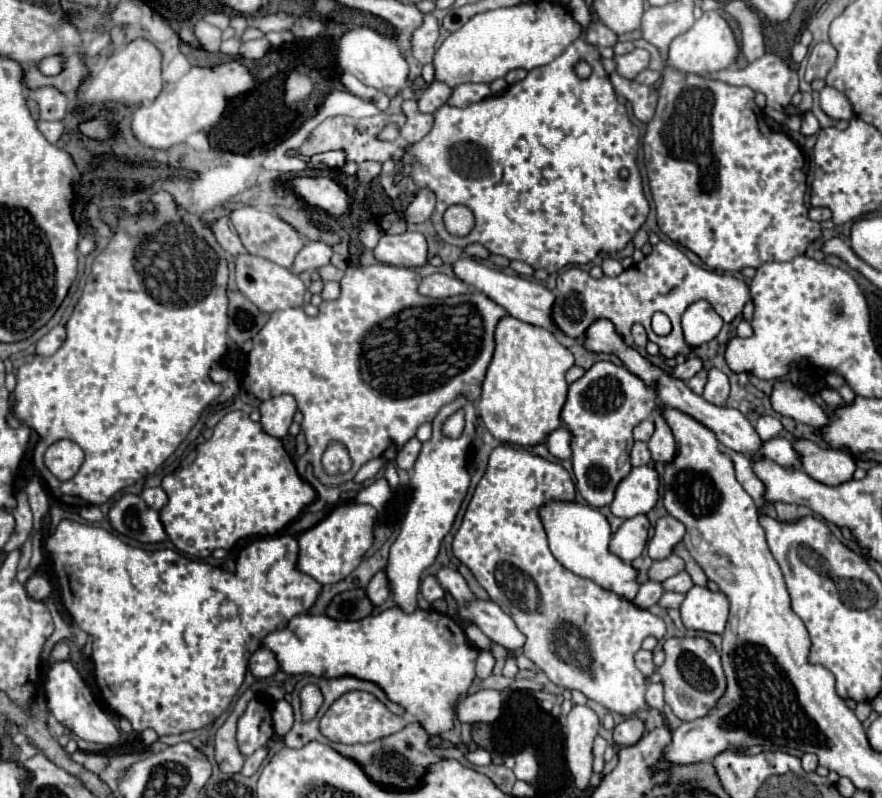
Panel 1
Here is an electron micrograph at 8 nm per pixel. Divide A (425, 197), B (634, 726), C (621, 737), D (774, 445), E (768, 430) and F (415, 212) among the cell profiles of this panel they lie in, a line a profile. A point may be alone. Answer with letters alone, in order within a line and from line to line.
A F
B C
D
E

